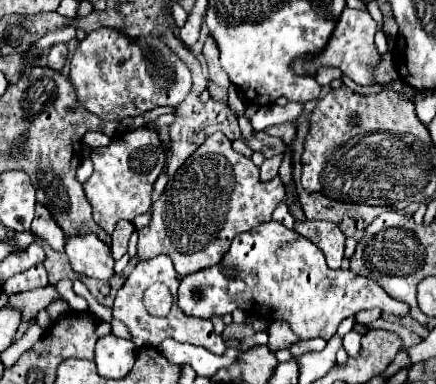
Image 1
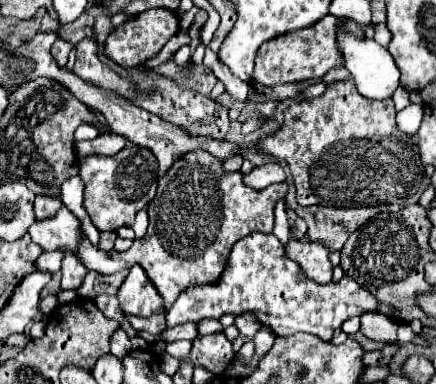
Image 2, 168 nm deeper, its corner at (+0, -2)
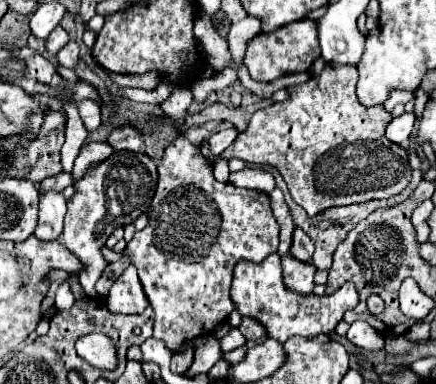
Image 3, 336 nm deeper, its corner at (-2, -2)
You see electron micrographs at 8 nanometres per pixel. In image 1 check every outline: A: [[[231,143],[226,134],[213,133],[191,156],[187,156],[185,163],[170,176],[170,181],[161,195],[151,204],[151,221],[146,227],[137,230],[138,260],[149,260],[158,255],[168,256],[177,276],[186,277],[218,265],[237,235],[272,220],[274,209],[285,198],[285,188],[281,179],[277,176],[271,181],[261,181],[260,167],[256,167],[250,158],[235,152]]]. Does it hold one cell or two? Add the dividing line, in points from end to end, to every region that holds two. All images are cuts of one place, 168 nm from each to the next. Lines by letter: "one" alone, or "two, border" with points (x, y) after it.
A: one

